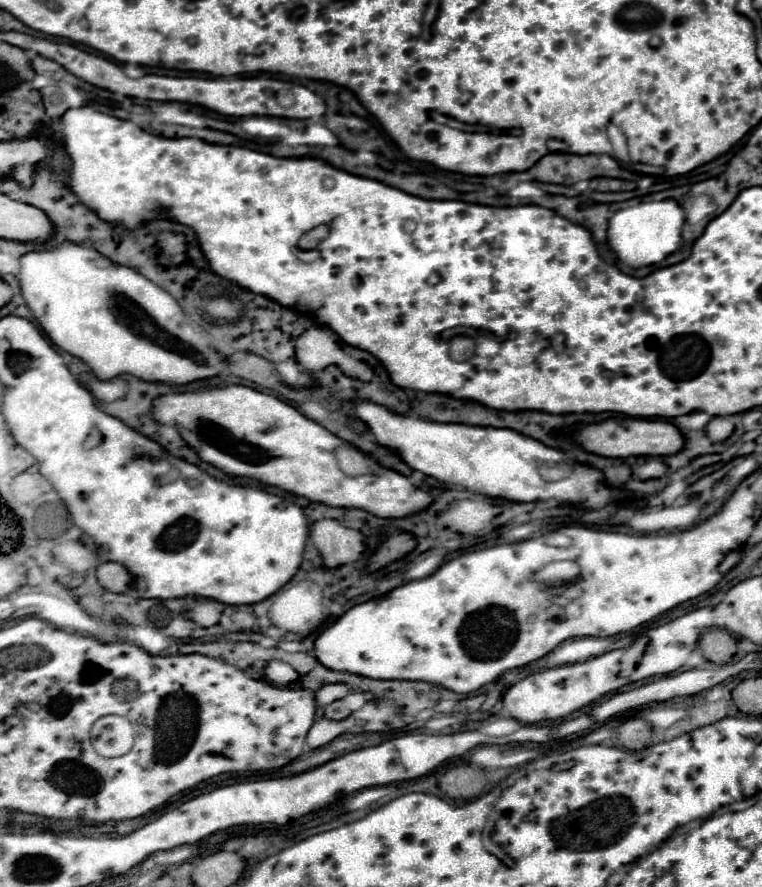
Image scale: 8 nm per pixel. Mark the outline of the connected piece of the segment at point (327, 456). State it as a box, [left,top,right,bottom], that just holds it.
[153,385,433,519]

